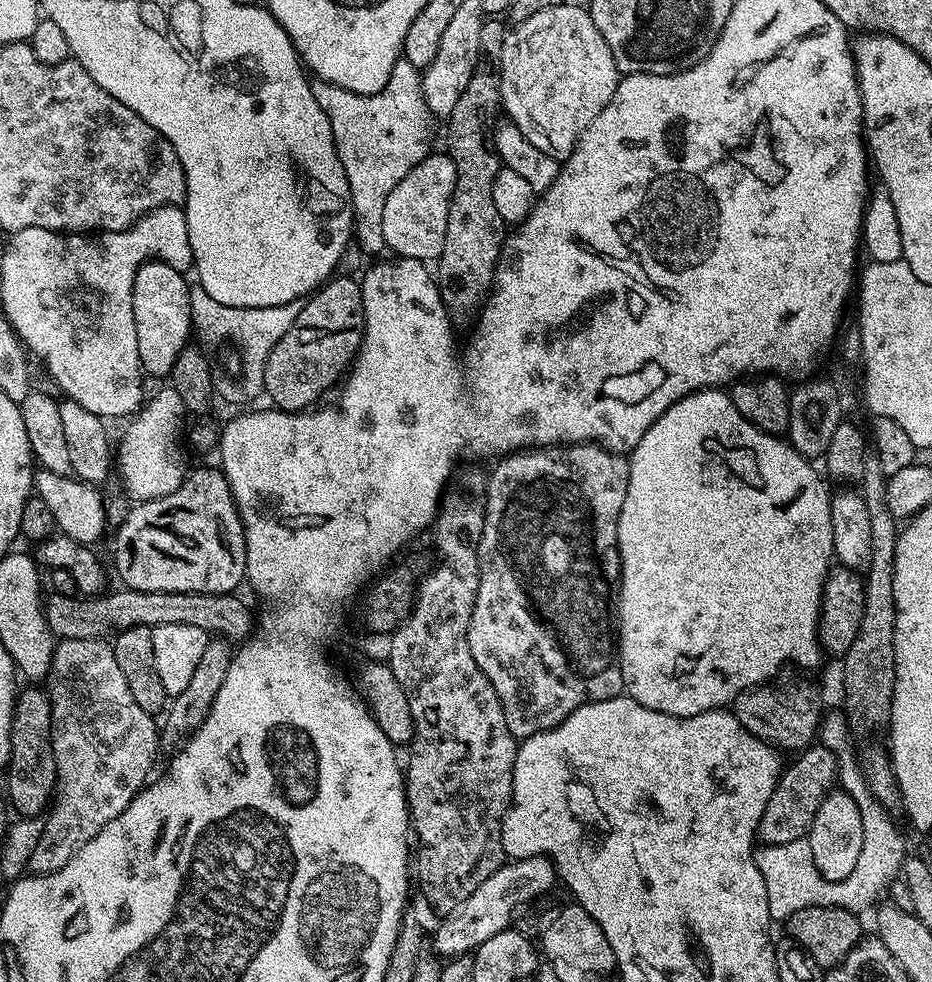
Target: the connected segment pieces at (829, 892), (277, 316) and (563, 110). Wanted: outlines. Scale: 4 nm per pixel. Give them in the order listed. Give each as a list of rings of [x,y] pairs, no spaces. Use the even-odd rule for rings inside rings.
[[[888,824],[885,828],[869,827],[865,831],[862,854],[858,854],[854,870],[850,870],[850,874],[841,880],[827,880],[818,866],[814,866],[814,854],[807,839],[785,844],[764,844],[755,849],[754,859],[762,874],[762,882],[766,882],[769,917],[773,921],[786,922],[790,914],[798,914],[798,910],[806,910],[806,906],[830,906],[864,914],[868,907],[871,909],[881,899],[879,896],[883,892],[885,895],[887,884],[901,875],[905,855],[903,834],[894,825]]]
[[[195,272],[189,275],[188,281],[188,297],[191,300],[192,325],[220,324],[220,328],[224,328],[224,324],[228,324],[228,328],[224,328],[224,336],[228,342],[235,342],[236,340],[236,346],[241,360],[241,377],[238,382],[227,388],[227,400],[234,404],[242,404],[259,395],[262,396],[265,393],[266,358],[269,357],[270,350],[277,344],[278,339],[282,338],[282,335],[286,334],[287,330],[290,330],[290,326],[294,324],[305,308],[305,299],[295,299],[294,302],[284,303],[282,306],[274,307],[236,307],[236,312],[224,312],[224,320],[220,320],[220,312],[216,312],[217,301],[210,297],[210,294],[207,294],[205,288],[202,286],[201,280]],[[232,324],[244,324],[244,328],[232,328]]]
[[[561,2],[550,10],[542,10],[542,14],[534,14],[534,18],[526,18],[526,22],[515,25],[512,31],[516,32],[505,38],[504,49],[500,52],[498,87],[503,111],[506,116],[508,112],[507,119],[516,124],[524,137],[538,146],[538,150],[567,154],[586,126],[590,126],[606,102],[610,102],[622,79],[622,73],[614,62],[614,54],[610,46],[606,46],[606,38],[598,34],[591,11],[568,2]]]

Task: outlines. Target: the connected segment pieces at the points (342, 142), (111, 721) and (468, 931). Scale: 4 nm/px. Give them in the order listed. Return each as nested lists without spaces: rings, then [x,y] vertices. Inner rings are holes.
[[[403,58],[396,61],[390,78],[381,92],[367,96],[339,88],[337,84],[316,82],[312,84],[318,106],[326,110],[330,126],[334,130],[334,146],[346,170],[346,182],[350,182],[354,240],[368,256],[385,251],[382,234],[382,210],[386,210],[386,198],[390,190],[410,174],[419,160],[429,155],[428,143],[432,140],[432,111],[424,101],[420,89],[422,76],[417,68]]]
[[[61,639],[52,649],[46,691],[52,711],[56,790],[38,846],[28,859],[27,871],[32,874],[56,872],[66,866],[106,822],[118,818],[149,783],[156,748],[161,747],[153,713],[134,702],[107,639]]]
[[[531,856],[525,860],[512,860],[506,862],[462,906],[453,912],[447,913],[444,920],[436,928],[436,948],[434,952],[440,958],[460,958],[464,952],[475,950],[486,942],[486,938],[494,938],[494,934],[509,931],[514,917],[525,906],[531,905],[531,900],[544,896],[552,888],[552,883],[557,883],[556,865],[546,856]]]

